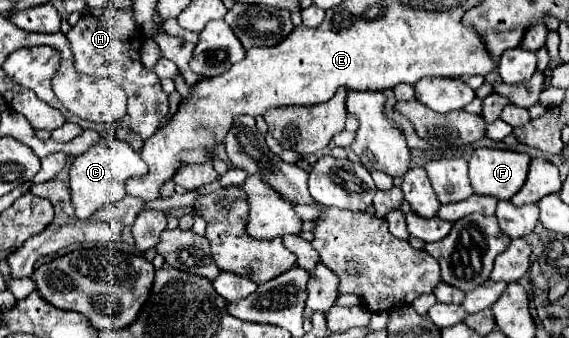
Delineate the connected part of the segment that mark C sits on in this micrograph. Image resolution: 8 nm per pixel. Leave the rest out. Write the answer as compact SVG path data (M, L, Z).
M100 138L100 142L96 142L84 154L76 156L70 164L70 194L76 208L76 216L80 220L88 220L88 216L104 204L114 204L122 200L126 196L126 180L132 176L142 176L146 174L146 170L148 166L128 142L118 138Z

